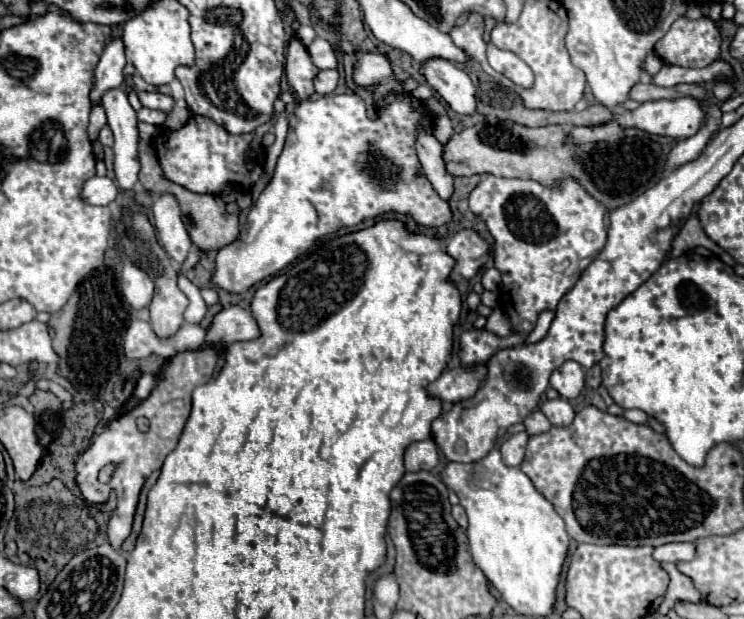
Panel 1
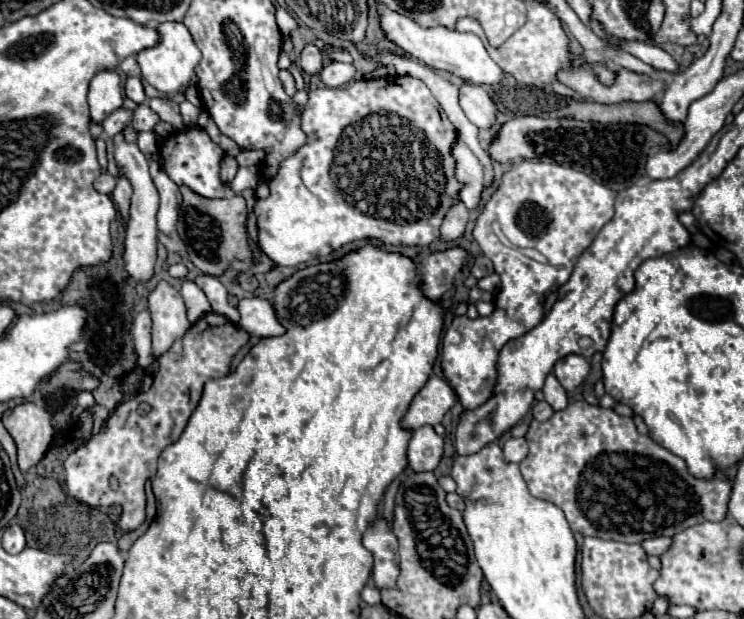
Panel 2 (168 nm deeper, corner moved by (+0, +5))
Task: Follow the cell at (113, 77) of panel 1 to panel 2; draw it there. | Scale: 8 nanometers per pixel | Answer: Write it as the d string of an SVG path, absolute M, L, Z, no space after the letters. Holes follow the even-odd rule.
M100 72L94 76L88 92L90 104L90 120L94 124L102 124L106 116L122 106L122 90L120 78L116 72Z

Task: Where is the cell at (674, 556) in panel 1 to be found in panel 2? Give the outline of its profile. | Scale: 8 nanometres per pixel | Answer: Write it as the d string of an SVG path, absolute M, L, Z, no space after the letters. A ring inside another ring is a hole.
M658 536L658 538L644 540L644 542L642 542L642 548L644 548L646 554L660 556L660 552L664 552L664 548L668 548L668 544L672 544L670 538L666 538L666 536Z

